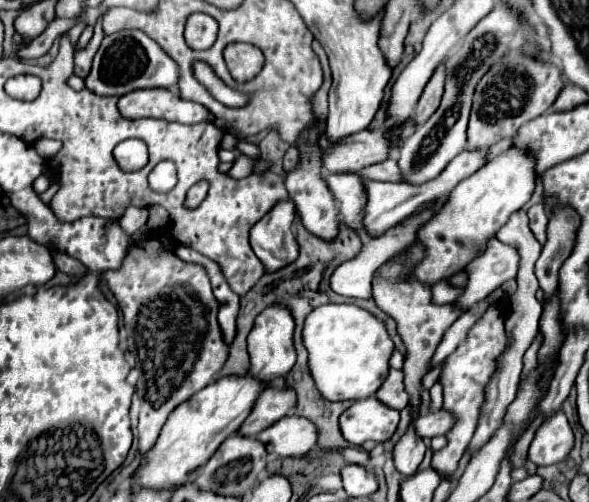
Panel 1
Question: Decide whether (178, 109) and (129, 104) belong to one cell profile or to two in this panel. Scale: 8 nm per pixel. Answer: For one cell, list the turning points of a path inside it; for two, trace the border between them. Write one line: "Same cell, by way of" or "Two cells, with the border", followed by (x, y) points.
Same cell, by way of (154, 104)

